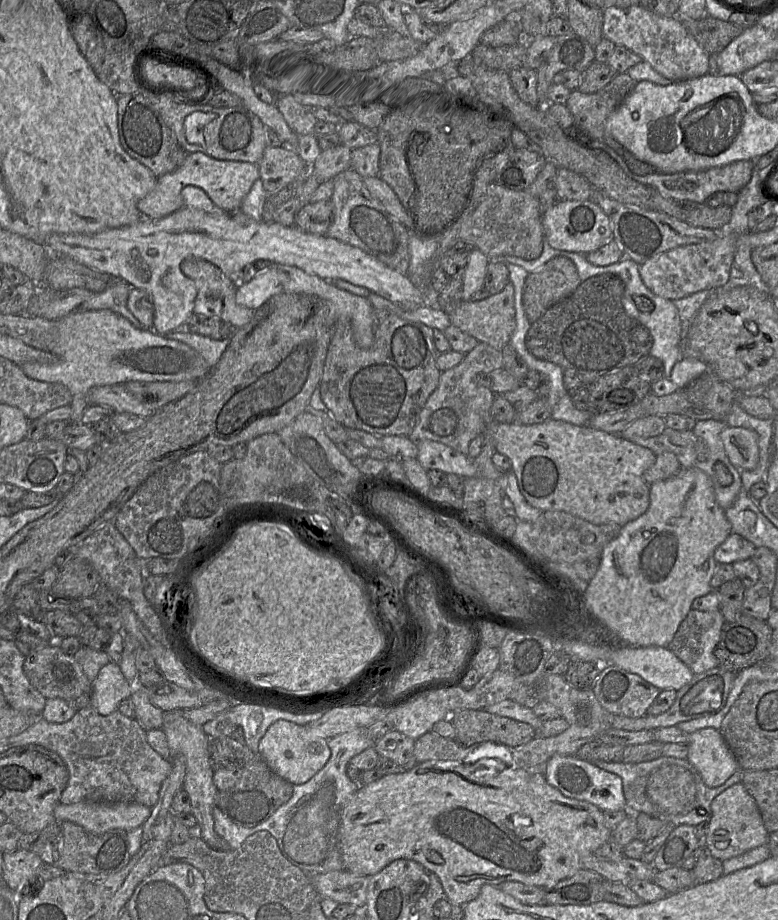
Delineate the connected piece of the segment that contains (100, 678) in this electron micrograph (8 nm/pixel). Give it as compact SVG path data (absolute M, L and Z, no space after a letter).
M109 662L101 668L92 683L91 706L106 716L118 710L119 703L130 698L136 684L130 683L116 662Z

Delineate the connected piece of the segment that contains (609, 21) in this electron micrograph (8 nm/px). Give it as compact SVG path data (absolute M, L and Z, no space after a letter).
M644 5L627 8L611 6L604 9L603 14L603 37L638 54L662 76L672 81L683 81L709 72L709 54L677 16L659 16Z

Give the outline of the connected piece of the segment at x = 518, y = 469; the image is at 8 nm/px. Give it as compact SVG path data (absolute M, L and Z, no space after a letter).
M549 418L531 425L517 421L495 423L494 445L497 453L510 459L511 471L516 475L520 492L526 501L542 512L563 511L596 525L616 523L622 527L649 508L650 485L644 480L643 474L655 463L656 454L619 434Z

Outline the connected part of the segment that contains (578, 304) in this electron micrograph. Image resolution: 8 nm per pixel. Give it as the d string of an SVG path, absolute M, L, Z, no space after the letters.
M602 274L581 281L567 298L550 307L537 321L530 324L525 337L528 351L538 359L552 362L576 373L583 384L592 385L601 376L625 366L636 365L650 354L653 337L649 329L629 316L623 306L625 284L614 274Z

